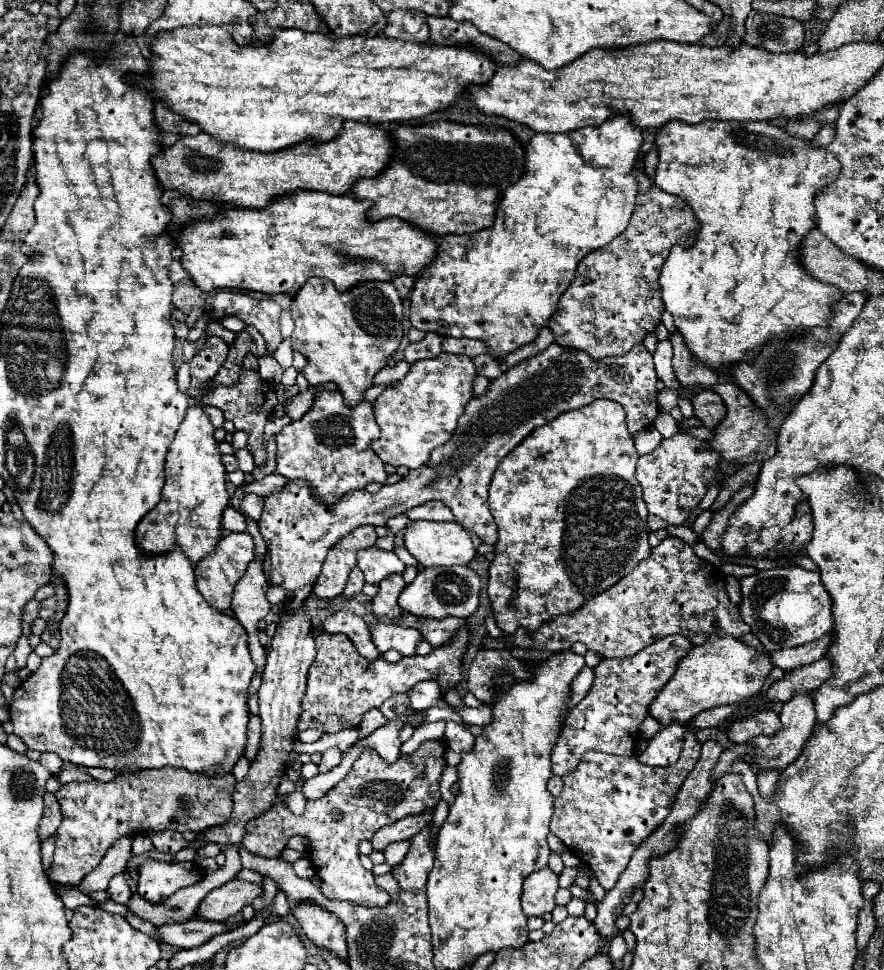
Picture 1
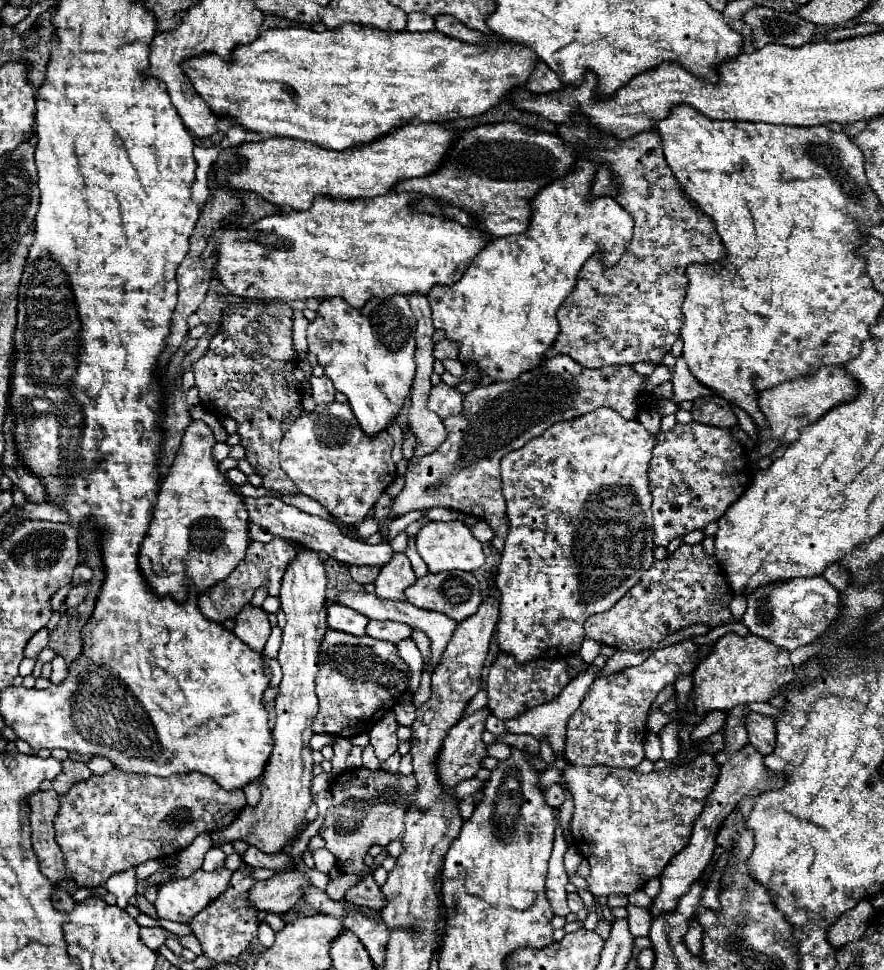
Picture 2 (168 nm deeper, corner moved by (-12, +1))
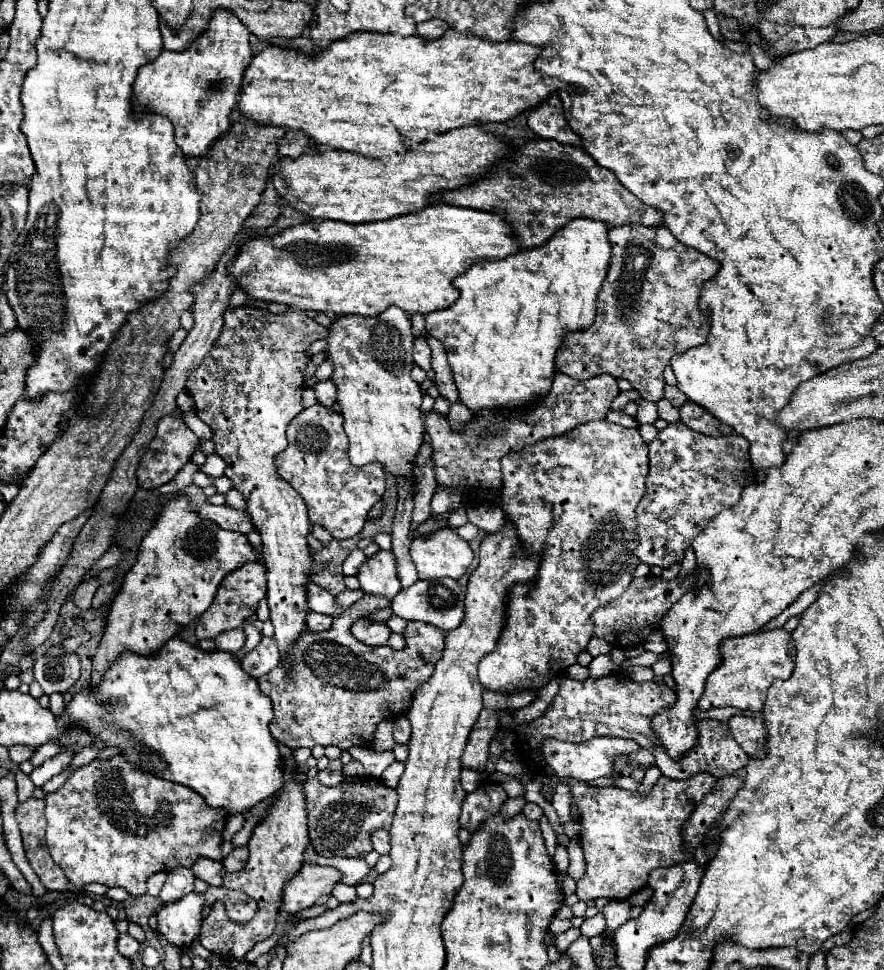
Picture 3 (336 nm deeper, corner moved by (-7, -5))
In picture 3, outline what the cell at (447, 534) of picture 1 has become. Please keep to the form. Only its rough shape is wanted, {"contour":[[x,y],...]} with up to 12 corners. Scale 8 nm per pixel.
{"contour":[[445,528],[413,540],[411,560],[421,580],[459,580],[473,550]]}

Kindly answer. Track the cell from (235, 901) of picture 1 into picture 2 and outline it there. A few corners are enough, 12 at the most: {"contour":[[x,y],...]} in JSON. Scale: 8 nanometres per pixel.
{"contour":[[298,868],[248,890],[256,912],[284,914],[310,882]]}

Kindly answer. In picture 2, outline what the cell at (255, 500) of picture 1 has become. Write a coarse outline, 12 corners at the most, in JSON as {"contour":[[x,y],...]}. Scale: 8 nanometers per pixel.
{"contour":[[274,496],[244,498],[250,522],[352,566],[382,568],[388,542],[344,536],[334,522]]}

